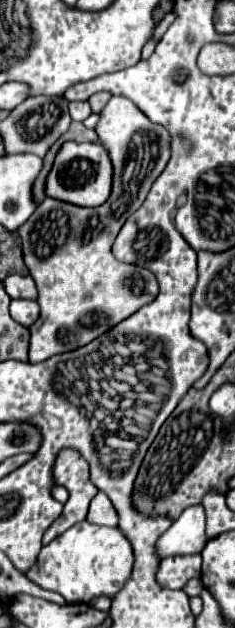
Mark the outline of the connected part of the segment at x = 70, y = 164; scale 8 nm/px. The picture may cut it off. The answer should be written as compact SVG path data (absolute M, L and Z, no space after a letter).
M68 141L58 151L54 167L46 179L46 195L54 199L70 201L80 207L104 205L112 193L112 173L114 173L114 167L104 145Z

